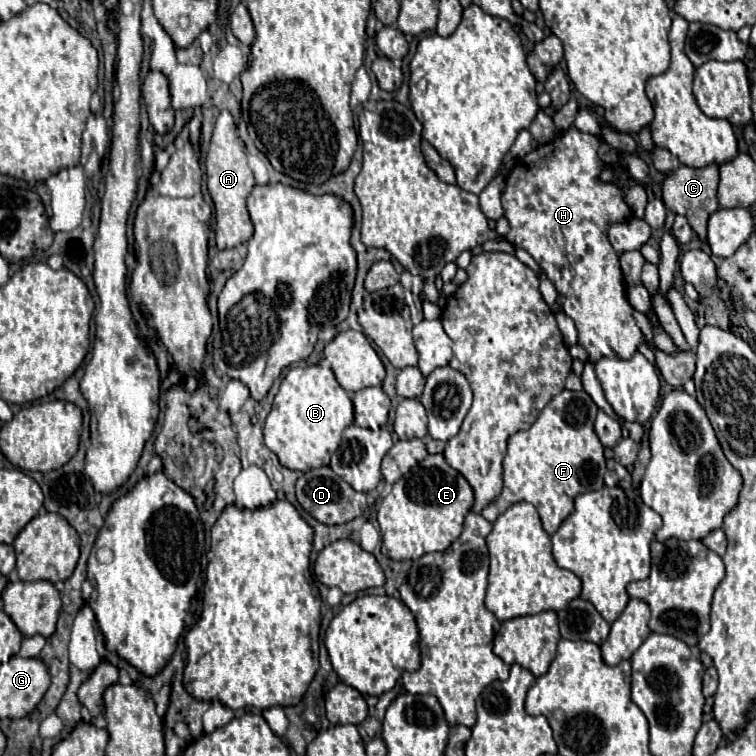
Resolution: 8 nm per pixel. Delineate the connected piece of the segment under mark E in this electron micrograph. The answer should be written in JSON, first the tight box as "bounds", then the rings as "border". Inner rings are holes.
{"bounds":[378,454,474,560],"border":[[[428,454],[392,486],[378,508],[384,556],[390,560],[418,560],[428,552],[446,550],[460,536],[464,516],[472,504],[474,494],[466,478],[446,464],[442,454]]]}

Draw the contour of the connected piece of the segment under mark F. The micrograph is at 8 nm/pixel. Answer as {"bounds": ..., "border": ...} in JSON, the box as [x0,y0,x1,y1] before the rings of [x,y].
{"bounds":[482,390,606,534],"border":[[[562,390],[540,412],[530,430],[516,432],[508,438],[508,452],[504,458],[504,488],[496,502],[482,510],[482,516],[494,522],[508,506],[516,502],[530,502],[540,514],[544,530],[554,534],[560,524],[574,512],[574,500],[592,486],[604,488],[606,460],[604,446],[594,432],[594,418],[598,406],[582,392]]]}

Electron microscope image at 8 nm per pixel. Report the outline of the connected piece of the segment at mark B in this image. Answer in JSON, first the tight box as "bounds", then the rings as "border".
{"bounds":[264,366,354,470],"border":[[[304,366],[292,368],[274,398],[264,426],[264,444],[278,456],[280,464],[290,470],[312,470],[328,466],[330,456],[342,440],[342,432],[354,420],[350,394],[336,382],[330,368]]]}

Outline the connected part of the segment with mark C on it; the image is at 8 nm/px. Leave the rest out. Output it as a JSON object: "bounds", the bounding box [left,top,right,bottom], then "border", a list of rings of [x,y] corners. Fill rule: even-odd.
{"bounds":[664,166,720,244],"border":[[[680,166],[676,170],[676,174],[666,176],[664,180],[664,204],[668,210],[682,214],[688,218],[692,230],[698,234],[700,242],[706,244],[706,224],[708,218],[718,210],[718,200],[716,200],[716,192],[718,192],[718,182],[720,182],[720,174],[718,174],[718,166],[706,166],[706,168],[688,168],[688,166]]]}

